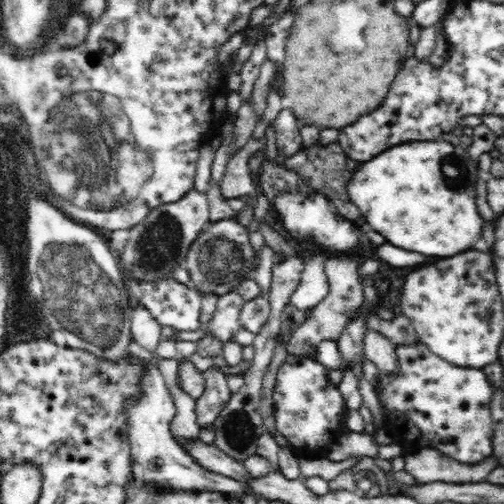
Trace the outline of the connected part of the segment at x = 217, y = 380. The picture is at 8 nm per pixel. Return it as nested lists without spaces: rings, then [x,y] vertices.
[[[212,366],[203,374],[205,390],[201,398],[196,401],[196,416],[201,428],[206,428],[206,426],[212,425],[218,415],[222,413],[233,393],[227,386],[227,375],[219,368]]]

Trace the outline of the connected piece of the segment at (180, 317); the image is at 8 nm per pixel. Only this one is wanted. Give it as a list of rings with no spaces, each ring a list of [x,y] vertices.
[[[172,276],[138,284],[144,308],[161,326],[171,326],[177,331],[198,330],[203,299],[198,290],[177,283]]]

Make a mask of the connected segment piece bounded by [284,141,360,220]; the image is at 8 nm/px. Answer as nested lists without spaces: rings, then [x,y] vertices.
[[[337,141],[327,145],[312,144],[302,145],[302,148],[291,157],[284,160],[287,168],[296,169],[304,176],[304,181],[311,185],[312,189],[322,191],[333,201],[342,216],[348,216],[348,220],[354,220],[360,216],[358,208],[352,204],[350,195],[347,192],[347,184],[350,183],[352,172],[346,167],[347,153]]]

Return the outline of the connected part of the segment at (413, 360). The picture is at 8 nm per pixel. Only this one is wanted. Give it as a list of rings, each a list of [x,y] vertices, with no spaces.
[[[418,340],[412,346],[398,344],[394,346],[395,360],[400,360],[398,376],[382,376],[382,400],[386,408],[396,416],[400,426],[404,426],[400,434],[394,434],[400,447],[420,446],[432,448],[447,454],[450,458],[464,464],[478,464],[492,455],[493,420],[491,419],[491,402],[494,388],[490,386],[486,374],[476,368],[449,364],[443,357],[436,355],[423,341]]]

